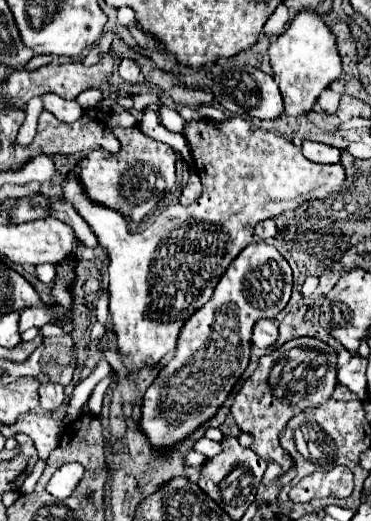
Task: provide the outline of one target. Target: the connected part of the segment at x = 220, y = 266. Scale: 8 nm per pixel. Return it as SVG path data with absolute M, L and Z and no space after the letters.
M235 115L229 121L221 123L209 119L187 123L185 139L191 147L203 193L191 205L177 203L167 207L143 233L129 233L123 215L91 203L83 195L81 183L75 179L77 175L73 171L63 179L63 195L75 205L79 215L99 237L99 243L109 251L109 313L113 331L117 335L115 347L129 373L137 373L151 365L163 365L167 359L171 359L171 355L175 353L175 339L179 335L179 327L183 327L187 317L191 317L211 299L215 285L219 283L231 261L253 241L253 227L259 221L271 219L283 211L291 211L303 201L325 199L329 193L339 191L345 181L345 171L339 163L311 163L303 159L301 149L285 141L281 135L251 129L245 119L239 119Z

